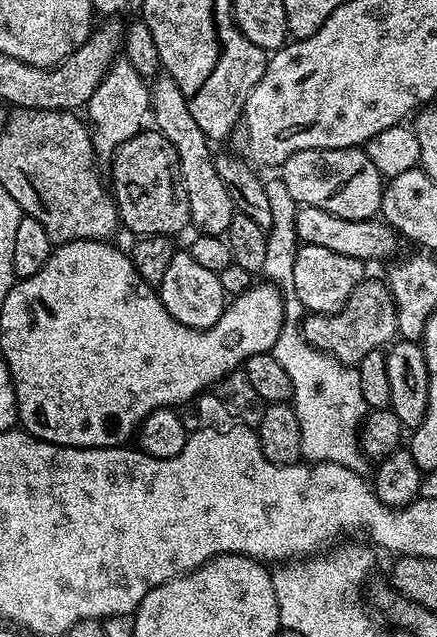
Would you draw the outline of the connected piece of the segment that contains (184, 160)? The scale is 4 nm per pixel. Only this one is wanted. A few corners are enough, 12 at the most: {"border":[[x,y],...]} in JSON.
{"border":[[159,75],[152,125],[176,147],[190,225],[222,237],[235,215],[212,142]]}

